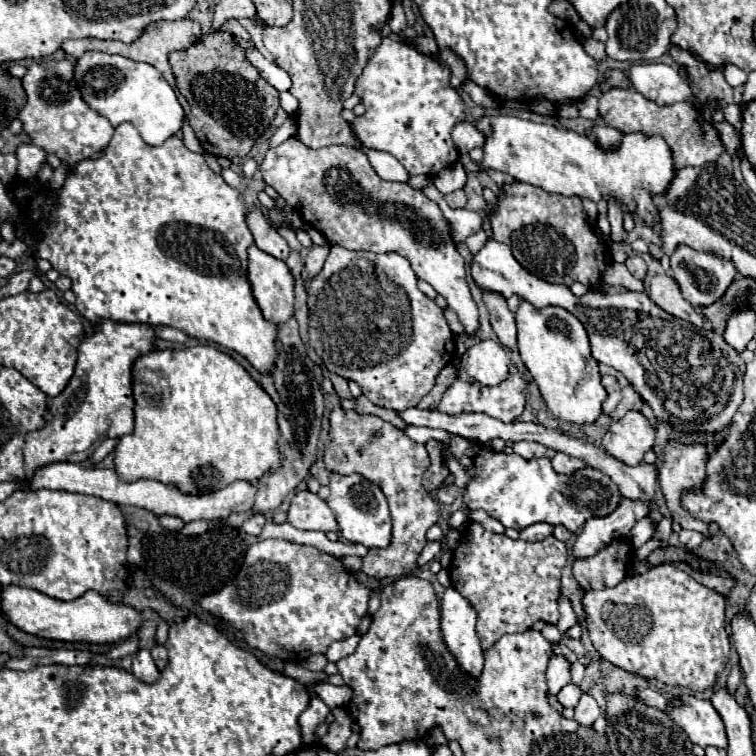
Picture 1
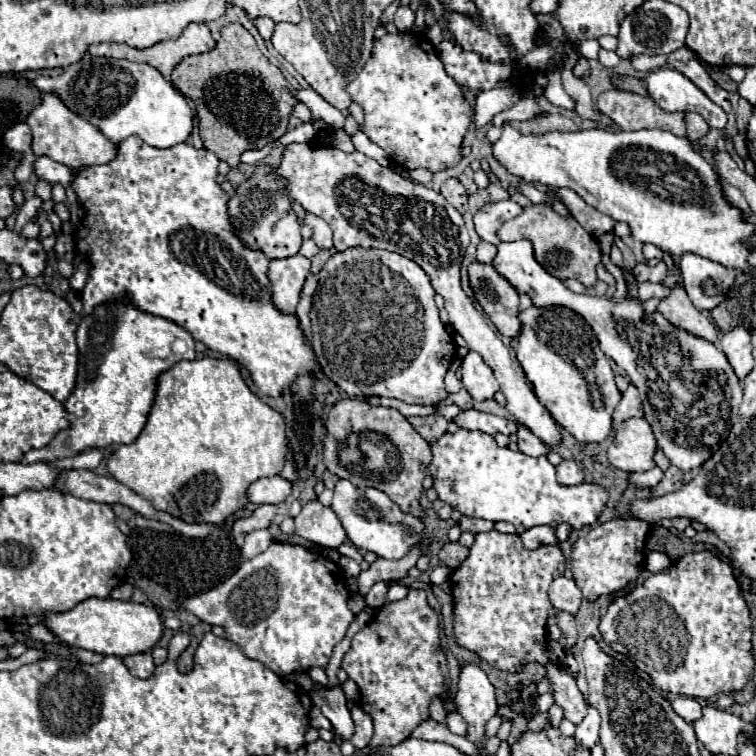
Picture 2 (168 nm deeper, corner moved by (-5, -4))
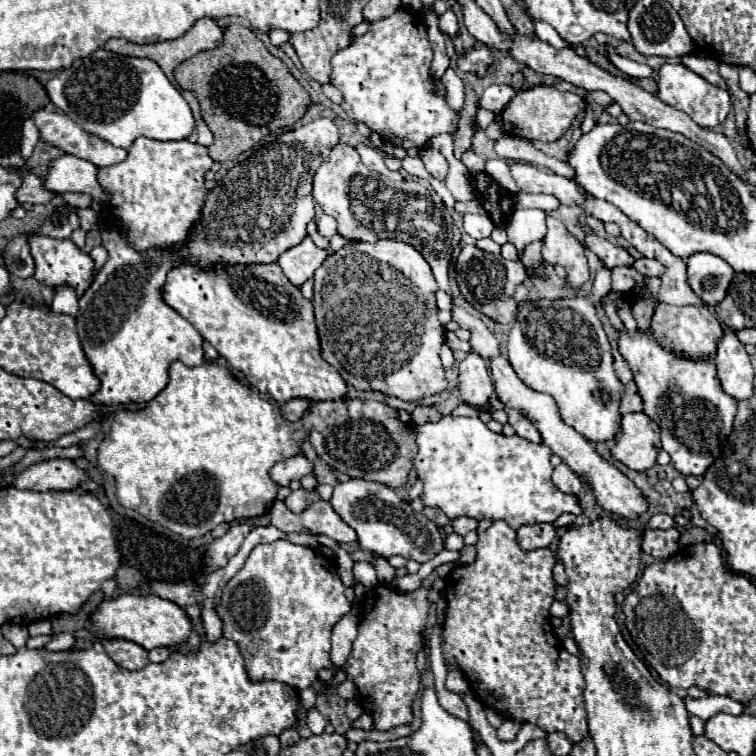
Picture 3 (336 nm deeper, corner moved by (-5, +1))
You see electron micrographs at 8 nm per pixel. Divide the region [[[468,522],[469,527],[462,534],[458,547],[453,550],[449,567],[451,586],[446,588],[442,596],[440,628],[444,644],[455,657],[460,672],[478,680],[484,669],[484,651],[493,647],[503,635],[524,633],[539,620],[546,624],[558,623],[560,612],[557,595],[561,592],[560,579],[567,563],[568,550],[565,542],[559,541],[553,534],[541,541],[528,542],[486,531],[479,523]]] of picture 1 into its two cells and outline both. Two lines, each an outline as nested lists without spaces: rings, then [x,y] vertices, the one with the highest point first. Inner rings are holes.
[[[468,522],[469,527],[462,534],[458,547],[453,550],[449,577],[451,577],[451,586],[469,601],[477,613],[476,632],[481,648],[487,651],[503,635],[524,633],[539,620],[546,624],[558,623],[560,612],[557,595],[561,592],[562,569],[565,568],[568,559],[565,542],[559,541],[553,534],[535,542],[523,541],[521,538],[511,539],[505,534],[486,531],[479,523]]]
[[[447,587],[444,592],[440,604],[440,628],[444,644],[452,657],[455,657],[460,672],[464,672],[466,676],[478,680],[484,669],[485,659],[484,649],[481,648],[476,632],[477,613],[475,613],[475,609],[471,607],[469,601],[455,587]]]

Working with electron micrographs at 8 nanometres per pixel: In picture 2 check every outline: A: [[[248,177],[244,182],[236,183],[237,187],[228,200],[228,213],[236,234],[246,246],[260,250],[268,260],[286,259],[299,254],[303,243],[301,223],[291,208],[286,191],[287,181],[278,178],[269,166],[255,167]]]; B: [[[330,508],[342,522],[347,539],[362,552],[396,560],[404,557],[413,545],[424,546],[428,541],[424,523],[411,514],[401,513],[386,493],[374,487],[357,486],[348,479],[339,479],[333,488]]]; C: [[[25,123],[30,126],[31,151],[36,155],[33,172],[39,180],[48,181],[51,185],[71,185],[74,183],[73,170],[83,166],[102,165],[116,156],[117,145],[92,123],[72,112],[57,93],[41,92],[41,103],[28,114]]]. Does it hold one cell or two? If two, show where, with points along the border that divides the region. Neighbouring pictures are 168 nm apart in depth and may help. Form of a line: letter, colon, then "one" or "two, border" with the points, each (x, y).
A: one
B: one
C: two, border (36, 157), (40, 155), (49, 156), (66, 164), (72, 170)

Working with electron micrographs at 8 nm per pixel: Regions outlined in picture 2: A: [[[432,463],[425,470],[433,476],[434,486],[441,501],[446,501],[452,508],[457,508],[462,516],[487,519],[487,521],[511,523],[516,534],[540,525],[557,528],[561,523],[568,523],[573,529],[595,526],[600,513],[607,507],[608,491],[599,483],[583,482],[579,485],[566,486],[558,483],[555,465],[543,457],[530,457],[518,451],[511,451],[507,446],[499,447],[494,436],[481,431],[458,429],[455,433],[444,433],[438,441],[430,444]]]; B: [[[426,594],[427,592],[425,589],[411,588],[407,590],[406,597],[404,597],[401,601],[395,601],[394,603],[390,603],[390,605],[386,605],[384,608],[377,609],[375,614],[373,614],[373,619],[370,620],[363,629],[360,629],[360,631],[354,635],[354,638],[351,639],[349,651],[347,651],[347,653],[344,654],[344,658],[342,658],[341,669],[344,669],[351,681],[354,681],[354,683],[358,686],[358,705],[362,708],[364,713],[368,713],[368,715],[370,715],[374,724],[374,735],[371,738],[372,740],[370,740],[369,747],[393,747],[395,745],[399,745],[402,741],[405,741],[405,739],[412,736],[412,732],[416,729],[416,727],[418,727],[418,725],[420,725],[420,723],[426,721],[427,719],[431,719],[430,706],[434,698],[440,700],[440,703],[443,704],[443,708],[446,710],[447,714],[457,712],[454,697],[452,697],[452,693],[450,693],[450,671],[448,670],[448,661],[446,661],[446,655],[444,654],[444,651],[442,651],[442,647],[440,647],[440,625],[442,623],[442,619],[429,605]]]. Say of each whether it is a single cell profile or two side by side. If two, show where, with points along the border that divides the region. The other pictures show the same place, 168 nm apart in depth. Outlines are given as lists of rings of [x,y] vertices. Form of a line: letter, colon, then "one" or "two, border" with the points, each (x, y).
A: one
B: one

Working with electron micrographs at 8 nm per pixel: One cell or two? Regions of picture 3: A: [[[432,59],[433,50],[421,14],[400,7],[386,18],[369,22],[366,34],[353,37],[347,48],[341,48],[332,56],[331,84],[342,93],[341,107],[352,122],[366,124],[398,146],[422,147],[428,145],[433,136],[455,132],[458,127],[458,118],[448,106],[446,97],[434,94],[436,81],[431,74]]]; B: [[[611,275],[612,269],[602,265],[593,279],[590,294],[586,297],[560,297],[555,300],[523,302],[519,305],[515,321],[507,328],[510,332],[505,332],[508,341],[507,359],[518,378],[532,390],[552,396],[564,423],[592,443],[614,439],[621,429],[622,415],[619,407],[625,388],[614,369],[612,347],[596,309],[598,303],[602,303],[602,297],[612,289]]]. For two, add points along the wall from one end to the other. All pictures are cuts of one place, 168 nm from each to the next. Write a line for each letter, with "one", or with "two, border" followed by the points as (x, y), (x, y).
A: one
B: one

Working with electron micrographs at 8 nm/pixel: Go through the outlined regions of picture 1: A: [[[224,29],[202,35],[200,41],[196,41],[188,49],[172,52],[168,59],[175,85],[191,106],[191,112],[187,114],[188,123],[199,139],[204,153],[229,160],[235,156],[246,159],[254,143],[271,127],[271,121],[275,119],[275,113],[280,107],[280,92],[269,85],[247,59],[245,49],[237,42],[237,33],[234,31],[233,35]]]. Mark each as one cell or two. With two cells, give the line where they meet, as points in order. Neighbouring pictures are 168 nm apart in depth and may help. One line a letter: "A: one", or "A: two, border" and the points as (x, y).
A: one

